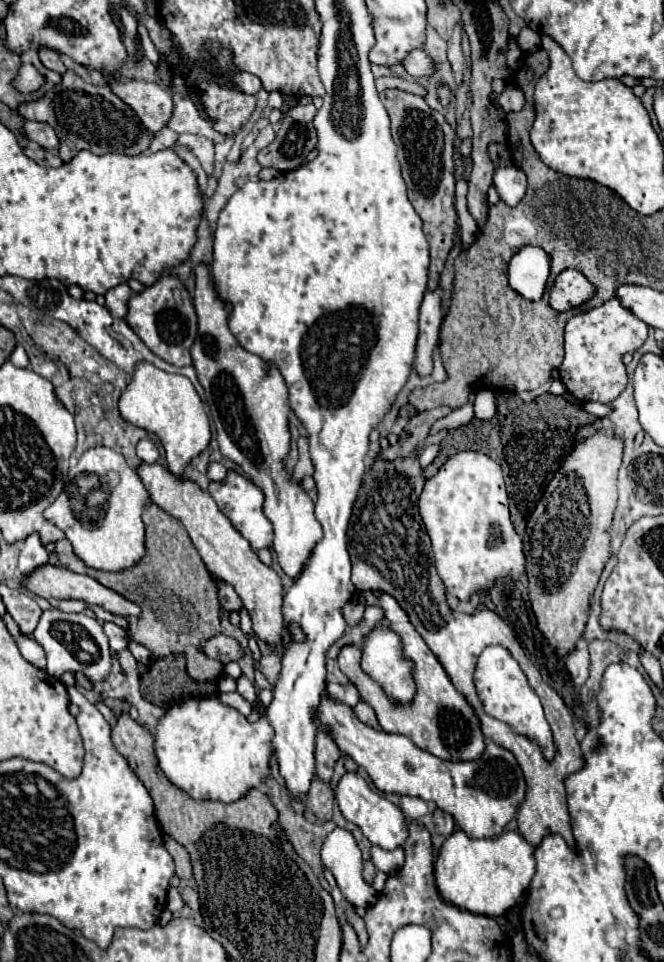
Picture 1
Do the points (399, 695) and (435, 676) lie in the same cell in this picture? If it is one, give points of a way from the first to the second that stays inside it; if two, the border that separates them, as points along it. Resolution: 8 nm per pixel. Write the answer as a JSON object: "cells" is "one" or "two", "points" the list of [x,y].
{"cells":"two","points":[[376,681],[382,687],[386,697],[389,697],[394,705],[411,705],[416,694],[416,682],[414,679],[415,665],[409,659]]}

